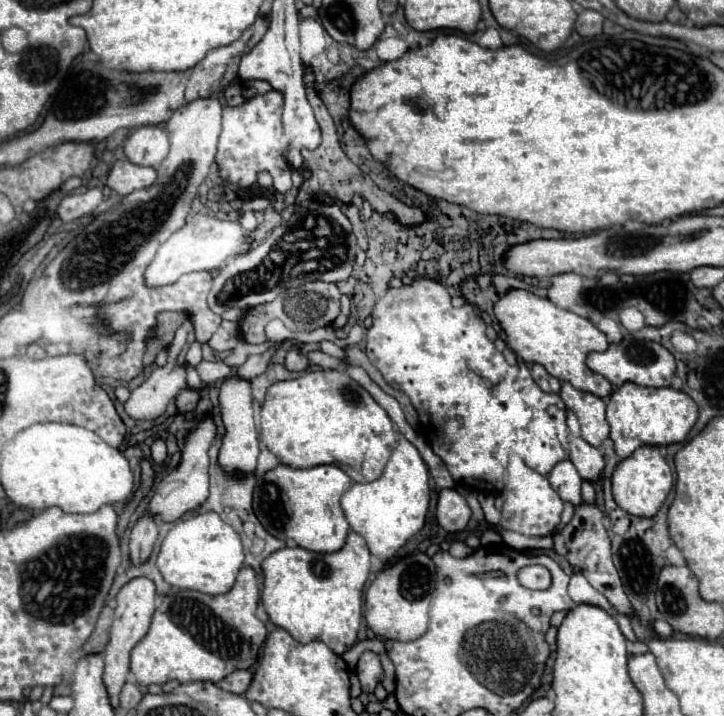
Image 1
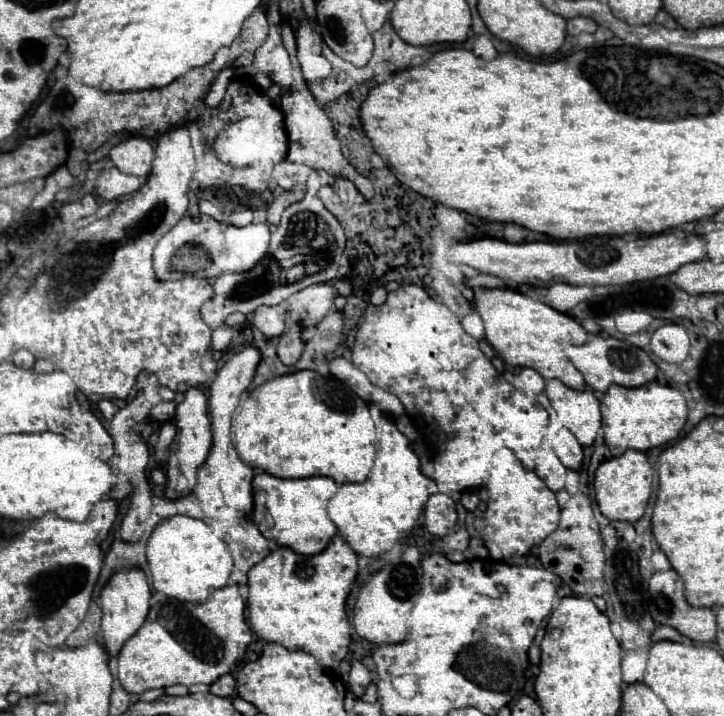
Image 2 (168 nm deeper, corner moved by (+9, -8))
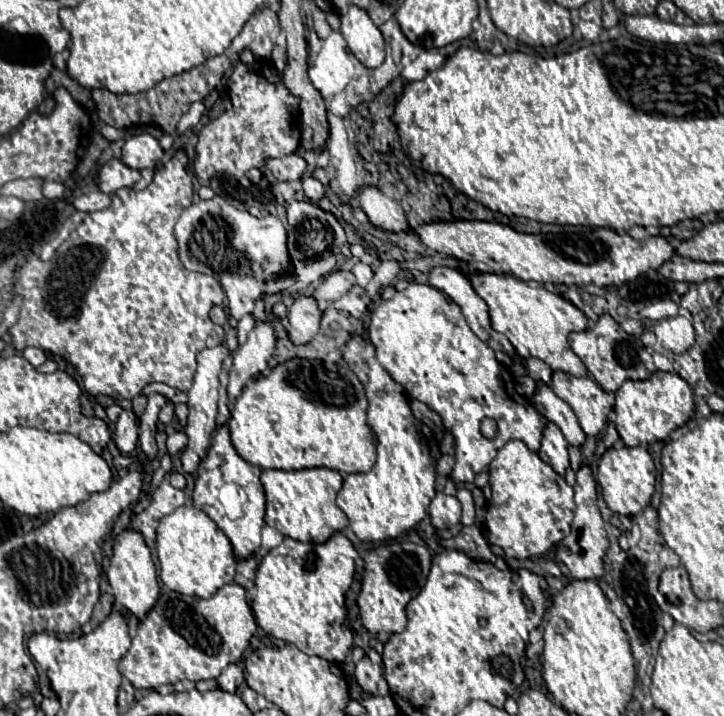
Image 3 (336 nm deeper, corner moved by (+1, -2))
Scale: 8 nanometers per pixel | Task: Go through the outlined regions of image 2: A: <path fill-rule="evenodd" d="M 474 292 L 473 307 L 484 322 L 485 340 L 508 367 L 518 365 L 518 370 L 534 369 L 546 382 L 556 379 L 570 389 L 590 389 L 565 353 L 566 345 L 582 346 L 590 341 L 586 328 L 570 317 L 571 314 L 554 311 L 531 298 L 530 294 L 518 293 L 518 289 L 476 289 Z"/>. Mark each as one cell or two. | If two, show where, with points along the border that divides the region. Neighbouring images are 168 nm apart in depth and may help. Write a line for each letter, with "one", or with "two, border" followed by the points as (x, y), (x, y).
A: one

